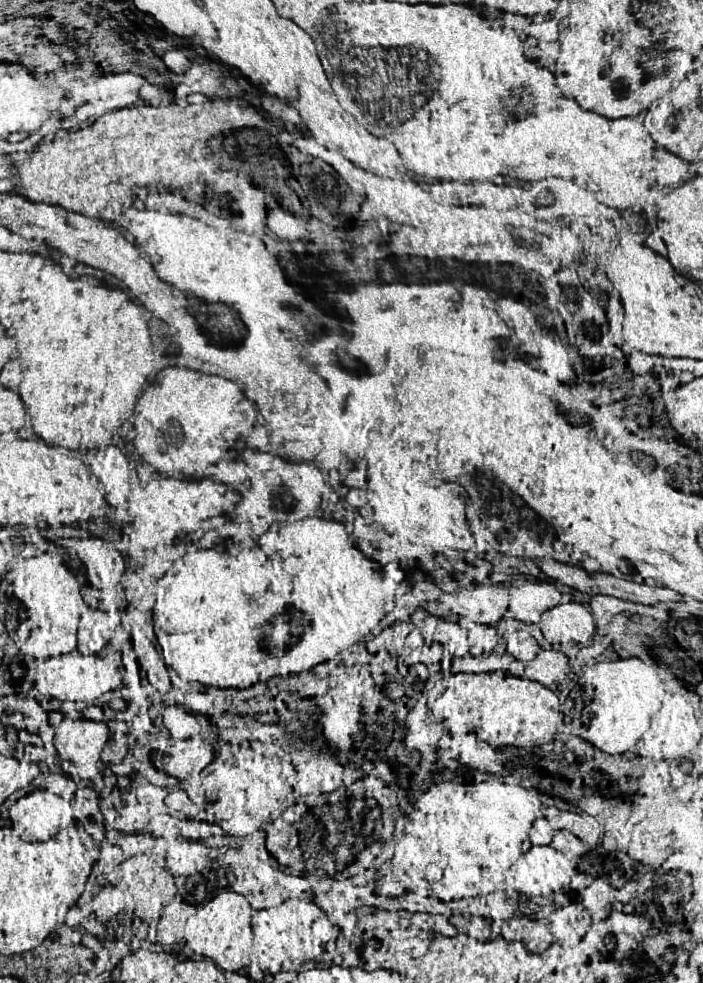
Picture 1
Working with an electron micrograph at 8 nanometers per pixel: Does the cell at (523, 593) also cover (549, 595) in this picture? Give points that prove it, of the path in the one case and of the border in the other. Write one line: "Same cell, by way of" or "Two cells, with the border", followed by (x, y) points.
Same cell, by way of (536, 592)

